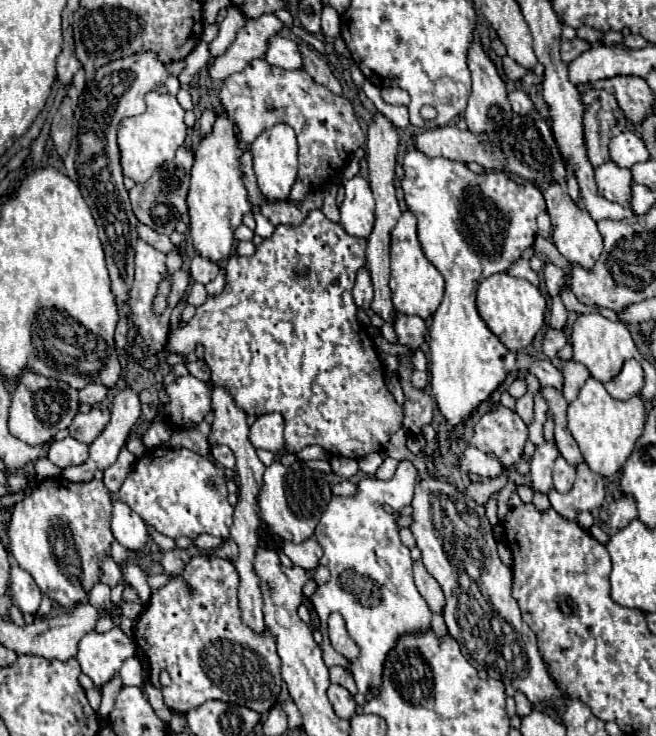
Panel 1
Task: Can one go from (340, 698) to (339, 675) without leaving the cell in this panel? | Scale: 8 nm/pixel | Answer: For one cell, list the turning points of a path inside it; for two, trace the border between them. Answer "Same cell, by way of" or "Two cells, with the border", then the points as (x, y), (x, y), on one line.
Two cells, with the border (332, 683), (339, 684), (339, 686), (343, 686), (343, 688), (346, 688), (353, 695)

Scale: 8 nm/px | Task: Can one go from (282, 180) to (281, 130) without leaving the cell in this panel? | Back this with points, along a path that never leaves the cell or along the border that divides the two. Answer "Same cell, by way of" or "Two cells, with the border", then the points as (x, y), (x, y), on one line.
Same cell, by way of (278, 168)

